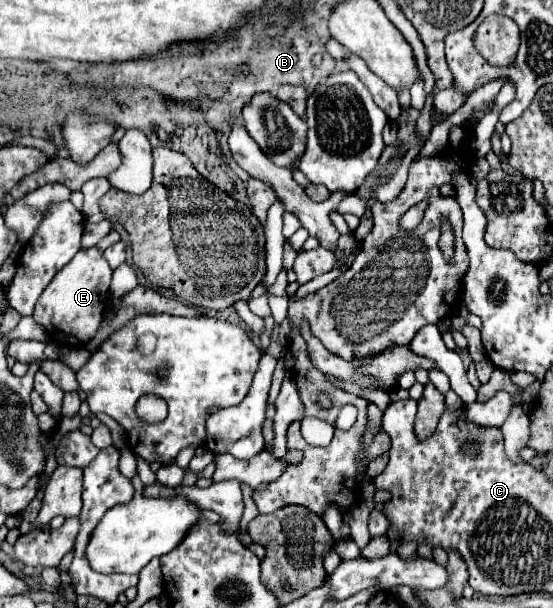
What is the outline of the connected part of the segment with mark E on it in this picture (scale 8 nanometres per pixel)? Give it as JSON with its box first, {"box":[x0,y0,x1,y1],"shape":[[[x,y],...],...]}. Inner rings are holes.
{"box":[33,247,113,347],"shape":[[[97,247],[81,249],[69,265],[65,265],[45,287],[41,293],[41,299],[37,301],[33,319],[51,335],[53,325],[53,337],[71,347],[79,347],[83,343],[83,337],[93,337],[97,333],[103,315],[111,305],[110,283],[113,269],[103,257],[103,251]]]}

